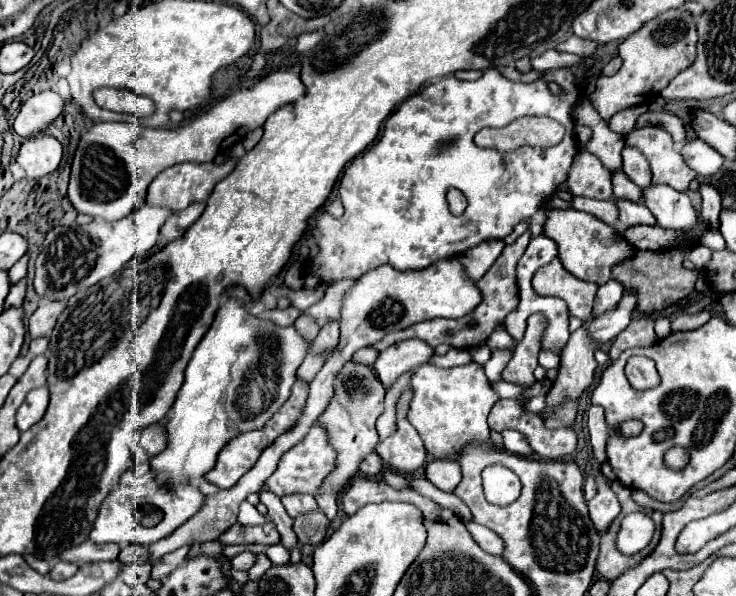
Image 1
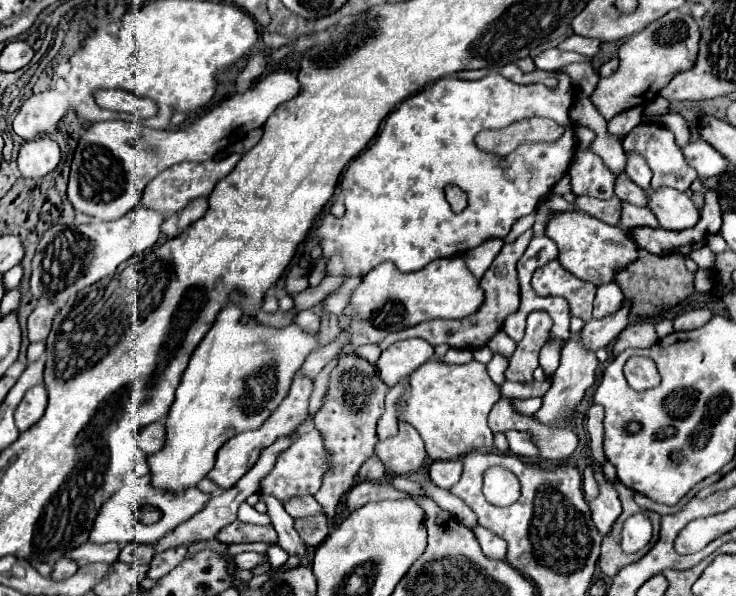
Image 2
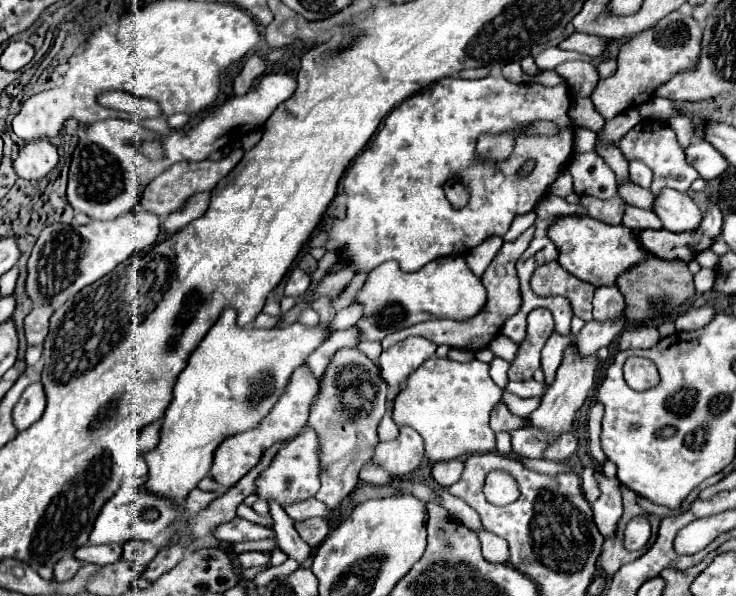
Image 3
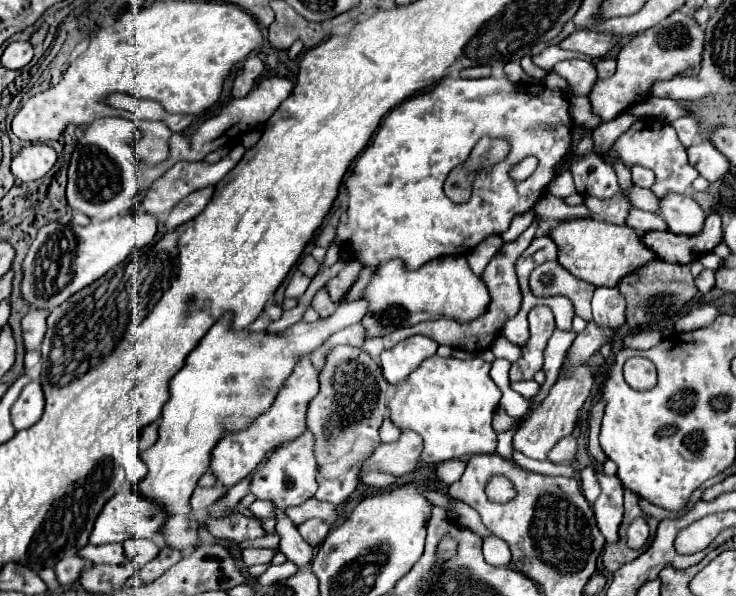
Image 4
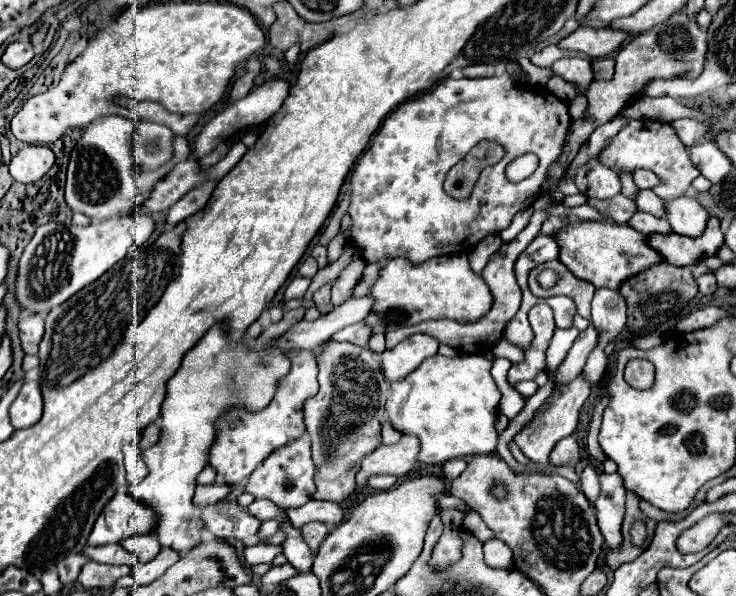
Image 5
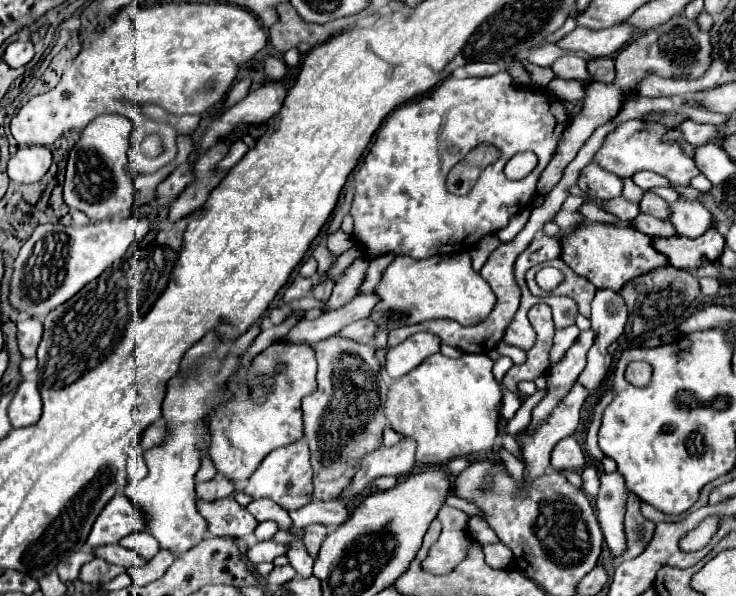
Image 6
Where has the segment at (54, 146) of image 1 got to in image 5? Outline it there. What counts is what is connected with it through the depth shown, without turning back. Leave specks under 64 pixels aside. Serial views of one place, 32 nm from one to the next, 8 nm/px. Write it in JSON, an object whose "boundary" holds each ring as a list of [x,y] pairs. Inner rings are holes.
{"boundary":[[[32,144],[20,148],[18,154],[12,156],[8,168],[10,168],[10,176],[16,182],[30,184],[40,180],[50,170],[52,164],[54,164],[54,152],[48,146]]]}

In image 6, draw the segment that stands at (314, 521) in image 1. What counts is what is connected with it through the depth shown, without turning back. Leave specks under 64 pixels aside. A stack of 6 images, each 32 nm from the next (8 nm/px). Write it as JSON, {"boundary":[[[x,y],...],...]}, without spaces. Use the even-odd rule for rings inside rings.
{"boundary":[[[312,524],[312,526],[306,530],[302,542],[304,542],[304,546],[306,546],[306,550],[308,550],[308,554],[310,554],[312,558],[318,556],[320,544],[322,544],[322,540],[326,538],[326,534],[328,534],[328,528],[322,526],[322,524]]]}

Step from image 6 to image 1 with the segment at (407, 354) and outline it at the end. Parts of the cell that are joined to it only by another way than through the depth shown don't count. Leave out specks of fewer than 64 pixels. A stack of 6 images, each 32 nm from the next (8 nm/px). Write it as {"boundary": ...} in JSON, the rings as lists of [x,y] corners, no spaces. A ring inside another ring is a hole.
{"boundary":[[[418,338],[402,340],[380,352],[374,368],[382,384],[390,388],[402,374],[426,364],[432,356],[434,356],[434,348],[428,346],[424,340]]]}

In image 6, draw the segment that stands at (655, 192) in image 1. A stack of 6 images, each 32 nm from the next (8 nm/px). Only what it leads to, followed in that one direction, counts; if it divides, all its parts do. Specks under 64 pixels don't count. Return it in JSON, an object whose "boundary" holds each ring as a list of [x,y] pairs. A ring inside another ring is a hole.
{"boundary":[[[676,200],[672,204],[670,222],[678,228],[680,236],[698,238],[698,236],[702,236],[706,230],[710,230],[714,226],[714,216],[700,202]]]}

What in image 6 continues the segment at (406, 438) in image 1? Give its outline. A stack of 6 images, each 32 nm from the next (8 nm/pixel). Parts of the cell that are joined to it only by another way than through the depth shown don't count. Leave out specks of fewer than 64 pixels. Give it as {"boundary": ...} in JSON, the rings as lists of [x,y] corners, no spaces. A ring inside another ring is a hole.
{"boundary":[[[400,440],[396,446],[382,446],[376,452],[364,456],[360,470],[354,474],[350,486],[336,498],[340,502],[348,502],[354,496],[362,494],[366,488],[372,486],[372,482],[380,476],[402,476],[408,474],[414,466],[414,452],[416,444],[412,440]]]}

